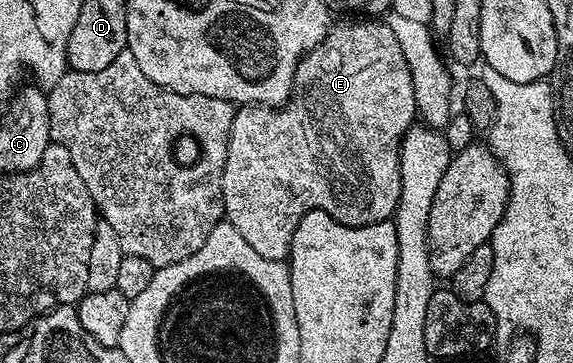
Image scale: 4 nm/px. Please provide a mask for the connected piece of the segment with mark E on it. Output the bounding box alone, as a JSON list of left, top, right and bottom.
[221,17,418,263]

